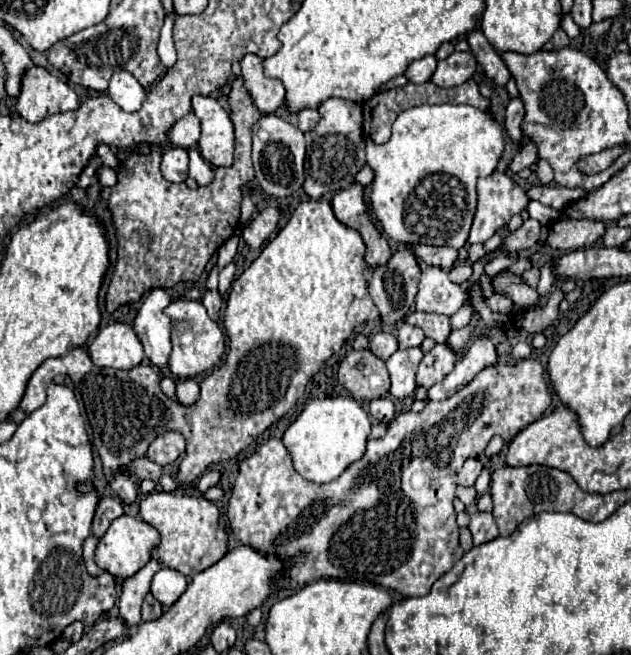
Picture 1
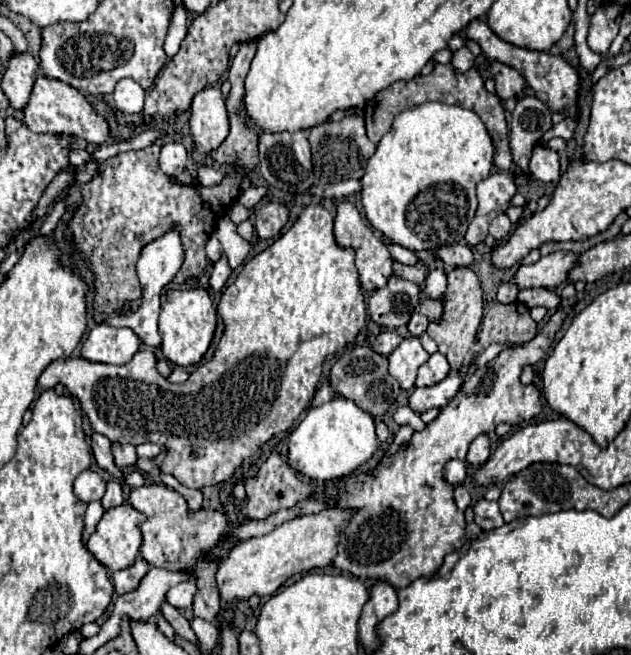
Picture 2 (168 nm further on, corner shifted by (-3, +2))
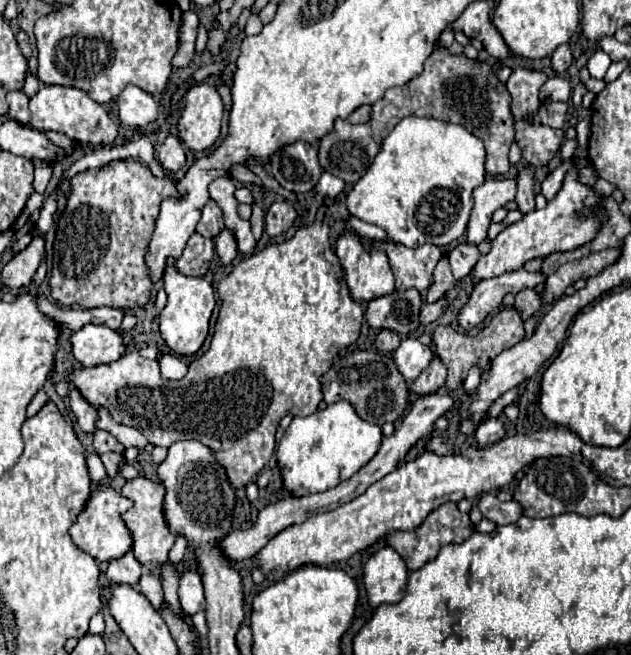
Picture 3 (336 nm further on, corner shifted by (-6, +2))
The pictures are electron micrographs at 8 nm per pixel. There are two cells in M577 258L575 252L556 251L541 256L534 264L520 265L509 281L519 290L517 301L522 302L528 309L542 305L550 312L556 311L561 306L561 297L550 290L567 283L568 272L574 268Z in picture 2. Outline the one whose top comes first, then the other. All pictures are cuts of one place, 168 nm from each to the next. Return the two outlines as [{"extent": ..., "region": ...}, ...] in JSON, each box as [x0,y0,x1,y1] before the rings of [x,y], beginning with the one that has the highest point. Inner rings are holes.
[{"extent":[509,251,576,291],"region":[[[556,251],[541,256],[534,264],[520,265],[509,283],[519,291],[529,288],[552,289],[567,283],[567,275],[576,264],[575,252]]]},{"extent":[517,288,561,312],"region":[[[529,288],[519,291],[517,301],[522,302],[528,309],[538,307],[540,305],[548,311],[553,312],[561,305],[561,297],[546,288]]]}]

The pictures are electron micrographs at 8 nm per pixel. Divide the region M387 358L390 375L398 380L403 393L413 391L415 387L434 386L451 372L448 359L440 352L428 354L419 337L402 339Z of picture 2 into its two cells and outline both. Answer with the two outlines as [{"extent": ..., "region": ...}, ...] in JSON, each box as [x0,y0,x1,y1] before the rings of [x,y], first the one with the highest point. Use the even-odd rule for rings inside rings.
[{"extent":[388,336,429,393],"region":[[[410,336],[402,339],[398,348],[388,355],[390,375],[398,380],[403,393],[413,391],[419,368],[429,360],[419,337]]]},{"extent":[415,352,450,387],"region":[[[440,352],[431,354],[429,360],[418,370],[415,387],[434,386],[444,380],[450,372],[448,359],[444,355]]]}]

